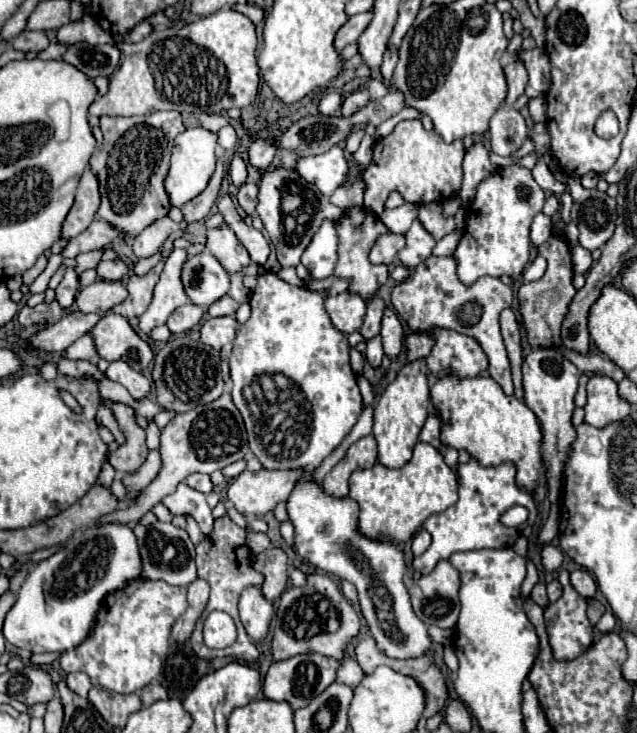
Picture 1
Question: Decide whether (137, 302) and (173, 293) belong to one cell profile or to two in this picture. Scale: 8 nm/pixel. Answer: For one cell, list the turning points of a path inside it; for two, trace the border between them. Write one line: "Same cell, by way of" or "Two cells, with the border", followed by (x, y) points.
Two cells, with the border (139, 317), (146, 312), (148, 306), (152, 303), (153, 291), (167, 260), (168, 252)

